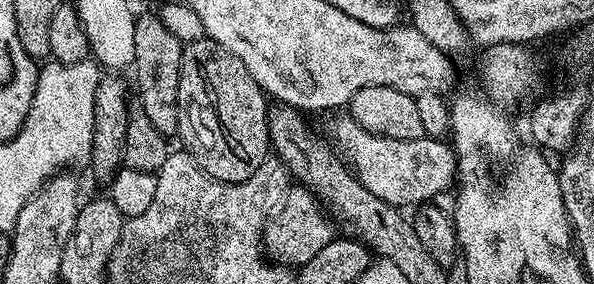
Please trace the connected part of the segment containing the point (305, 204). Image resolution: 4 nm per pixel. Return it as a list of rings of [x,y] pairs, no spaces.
[[[295,184],[286,190],[282,204],[267,220],[266,227],[262,230],[262,244],[269,260],[287,267],[300,267],[324,247],[328,247],[335,236],[335,226],[322,202],[305,185]]]

